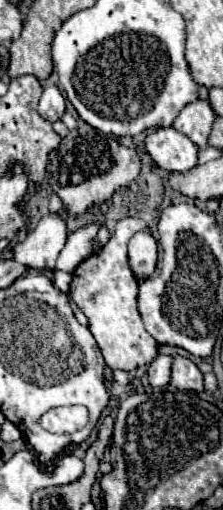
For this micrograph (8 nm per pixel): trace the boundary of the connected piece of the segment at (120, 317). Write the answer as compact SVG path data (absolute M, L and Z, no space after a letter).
M128 217L118 221L118 227L114 229L104 249L84 259L74 269L72 283L70 283L70 297L88 317L90 331L98 347L102 349L106 365L112 369L122 369L122 371L134 371L138 367L148 365L150 359L154 359L158 349L158 343L144 329L142 317L138 313L138 307L136 307L138 281L134 273L130 271L128 255L126 255L126 245L130 237L138 231L148 231L148 225L142 219Z

